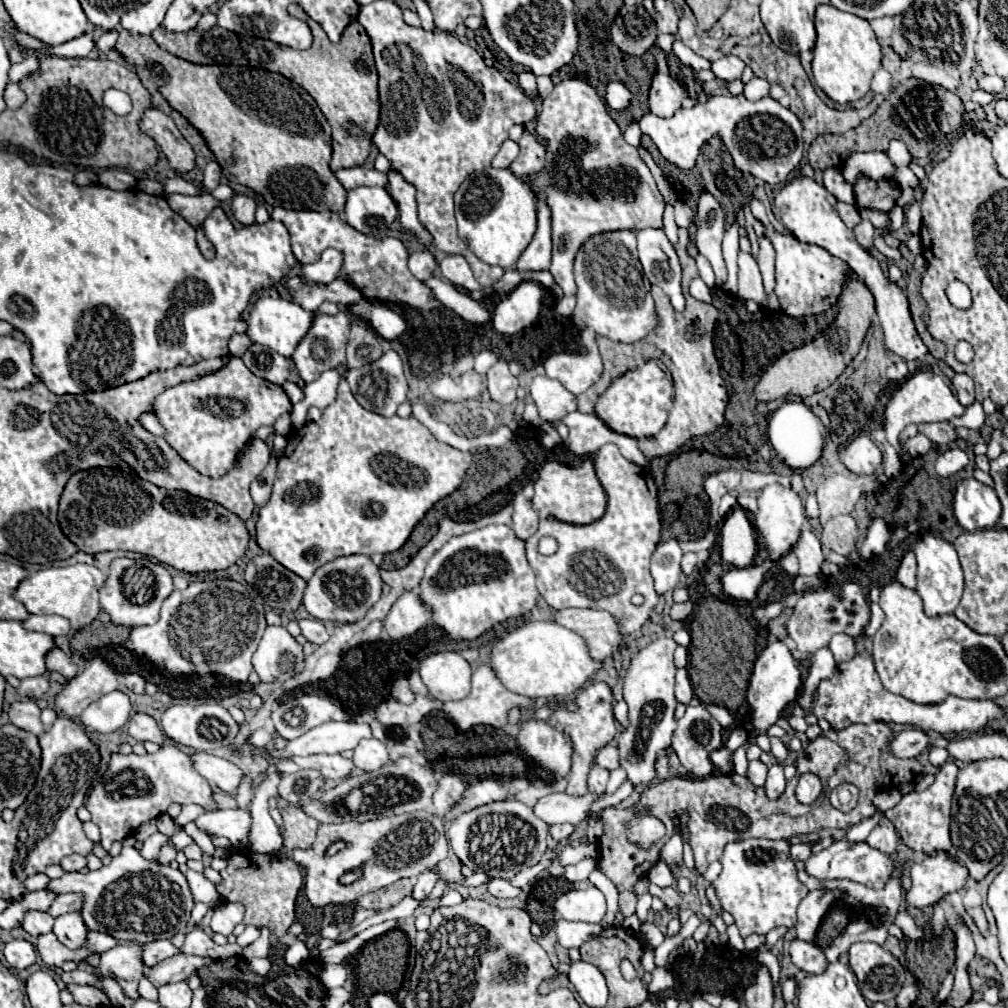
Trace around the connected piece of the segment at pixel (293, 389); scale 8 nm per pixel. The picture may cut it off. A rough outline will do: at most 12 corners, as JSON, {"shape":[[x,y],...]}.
{"shape":[[286,381],[282,387],[292,403],[304,399],[302,387]]}

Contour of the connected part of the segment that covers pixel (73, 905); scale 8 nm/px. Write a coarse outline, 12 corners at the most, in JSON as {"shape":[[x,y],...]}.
{"shape":[[74,893],[58,895],[48,909],[48,915],[58,917],[78,911]]}

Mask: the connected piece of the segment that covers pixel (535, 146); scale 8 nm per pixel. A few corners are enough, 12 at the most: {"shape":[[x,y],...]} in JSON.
{"shape":[[524,131],[510,171],[526,179],[542,169],[544,145]]}

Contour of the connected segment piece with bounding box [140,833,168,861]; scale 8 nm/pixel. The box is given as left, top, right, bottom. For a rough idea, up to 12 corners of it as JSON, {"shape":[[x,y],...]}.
{"shape":[[162,833],[150,835],[140,849],[140,855],[154,861],[160,847],[166,843]]}

